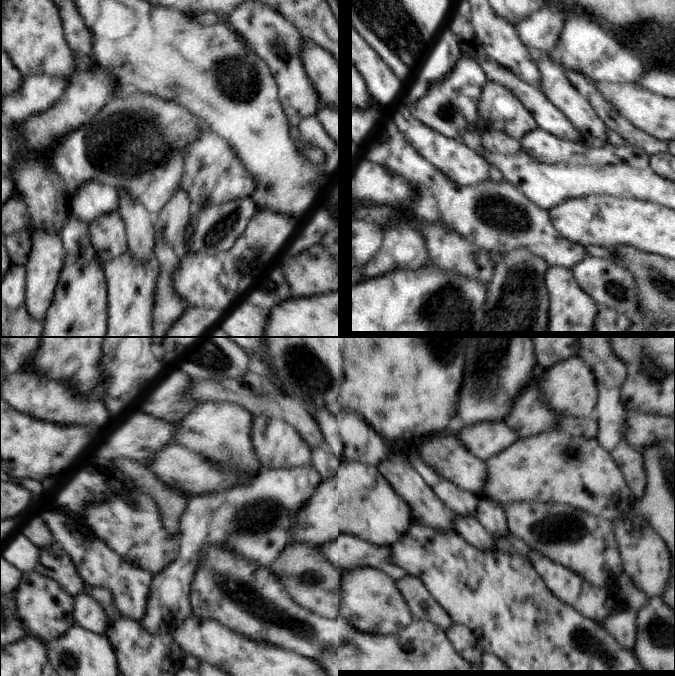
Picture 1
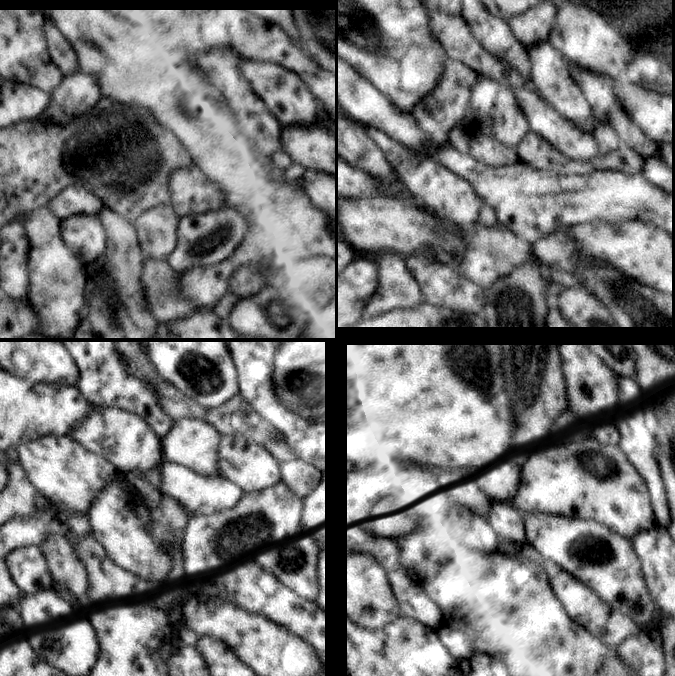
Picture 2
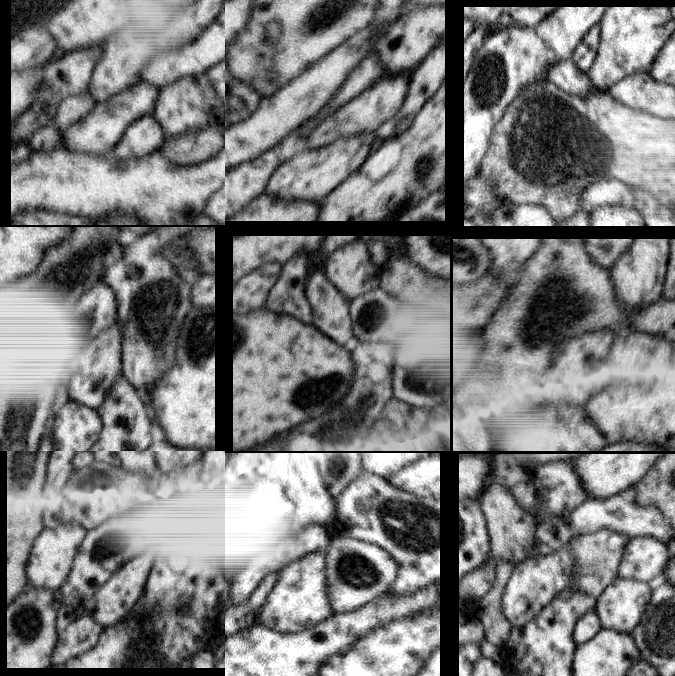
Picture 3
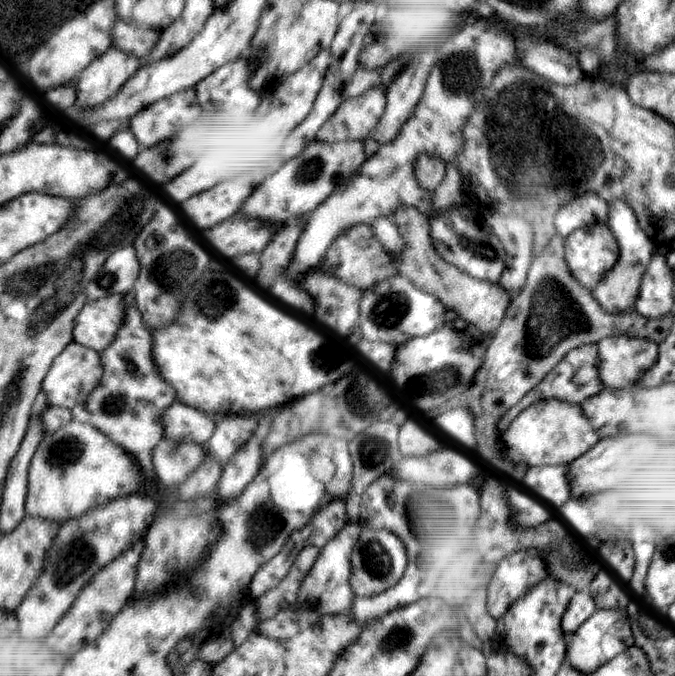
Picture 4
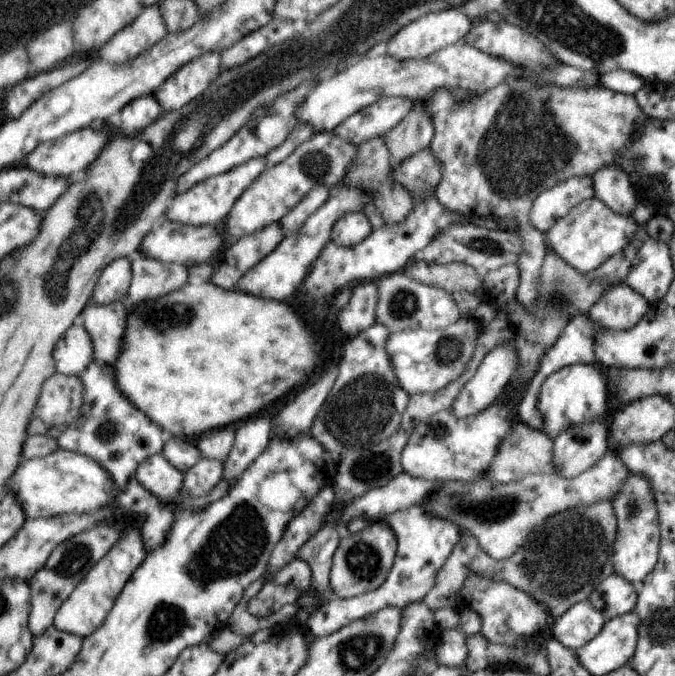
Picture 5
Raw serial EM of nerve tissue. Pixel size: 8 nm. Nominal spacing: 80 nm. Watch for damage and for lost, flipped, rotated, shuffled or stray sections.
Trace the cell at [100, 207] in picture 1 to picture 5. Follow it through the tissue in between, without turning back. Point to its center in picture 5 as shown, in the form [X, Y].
[553, 205]

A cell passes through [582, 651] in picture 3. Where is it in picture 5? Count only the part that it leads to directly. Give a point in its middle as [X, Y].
[614, 648]

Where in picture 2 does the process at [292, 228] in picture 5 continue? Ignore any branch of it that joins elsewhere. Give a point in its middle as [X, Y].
[395, 288]

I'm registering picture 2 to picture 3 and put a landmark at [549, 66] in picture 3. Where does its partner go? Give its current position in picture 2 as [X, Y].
[115, 75]

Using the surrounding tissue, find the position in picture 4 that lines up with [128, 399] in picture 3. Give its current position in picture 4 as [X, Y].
[143, 351]

